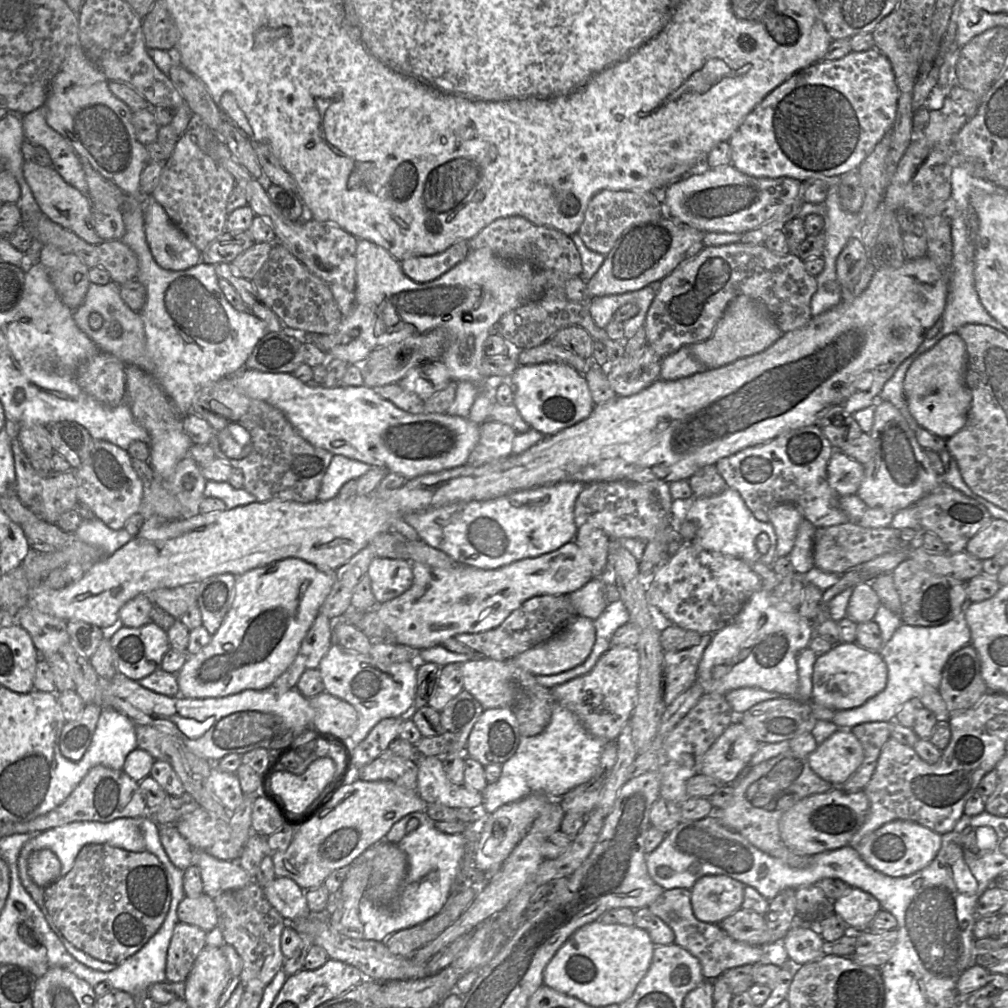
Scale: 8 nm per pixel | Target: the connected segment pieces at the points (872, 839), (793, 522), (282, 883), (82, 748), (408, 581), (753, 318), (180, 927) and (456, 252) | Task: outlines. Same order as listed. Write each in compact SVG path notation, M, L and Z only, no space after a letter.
M894 820L870 833L854 848L875 870L891 877L902 877L914 874L930 864L941 844L942 835L929 828L912 821Z
M782 503L768 513L769 521L777 535L776 558L789 556L796 539L799 524L804 519L799 509L791 503Z
M275 877L263 887L263 891L269 903L286 921L304 918L312 913L304 889L290 878Z
M85 704L79 716L66 722L61 730L59 749L72 762L79 761L89 747L102 708L95 704Z
M375 557L370 562L366 575L378 604L398 597L413 583L411 564L404 559Z
M740 295L729 303L711 337L689 345L690 354L708 369L718 368L762 352L782 334L773 316L761 301Z
M178 922L173 930L166 959L166 981L185 982L193 964L206 946L207 932L201 928Z
M462 240L452 244L441 253L411 257L400 261L400 263L406 276L415 282L424 283L433 281L449 271L463 261L469 251L469 242Z

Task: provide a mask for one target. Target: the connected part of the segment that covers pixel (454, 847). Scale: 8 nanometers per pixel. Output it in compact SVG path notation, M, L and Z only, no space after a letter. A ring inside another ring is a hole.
M425 811L412 812L402 817L385 835L385 840L397 844L406 854L407 871L404 881L396 899L388 906L377 905L365 896L359 902L359 918L363 925L363 939L382 942L390 934L422 923L440 912L449 896L456 891L458 873L462 869L462 859L466 853L467 845L467 840L462 834L446 834L437 830L435 821ZM411 818L417 818L419 825L415 830L406 833L405 827Z

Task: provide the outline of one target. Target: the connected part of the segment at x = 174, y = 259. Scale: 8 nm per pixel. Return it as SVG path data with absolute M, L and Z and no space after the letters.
M146 197L144 230L152 256L161 268L182 271L201 261L201 252L151 197Z

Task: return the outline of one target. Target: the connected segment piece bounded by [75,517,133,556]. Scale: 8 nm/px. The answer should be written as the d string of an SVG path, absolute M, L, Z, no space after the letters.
M84 517L75 535L79 540L102 549L105 556L112 555L133 538L125 528L113 530L96 517Z

